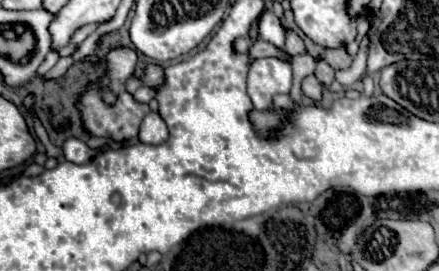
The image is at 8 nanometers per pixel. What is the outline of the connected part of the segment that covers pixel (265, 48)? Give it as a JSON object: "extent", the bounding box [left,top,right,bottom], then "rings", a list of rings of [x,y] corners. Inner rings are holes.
{"extent":[249,40,289,60],"rings":[[[255,40],[253,46],[249,48],[249,58],[255,60],[255,58],[265,58],[265,56],[281,56],[281,58],[289,60],[289,54],[281,54],[275,46],[267,44],[265,40]]]}

